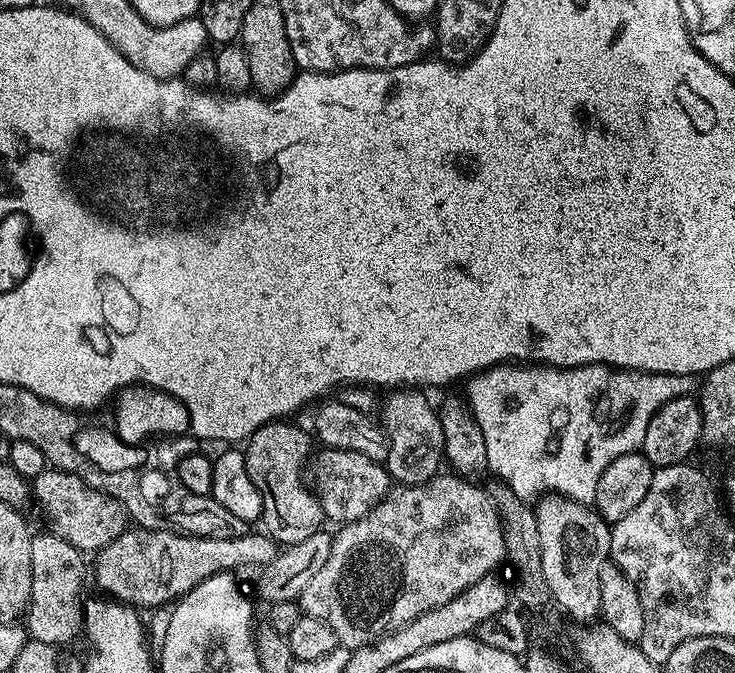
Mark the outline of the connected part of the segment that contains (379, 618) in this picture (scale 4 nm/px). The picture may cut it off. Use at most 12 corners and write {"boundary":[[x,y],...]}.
{"boundary":[[393,487],[298,597],[351,650],[505,563],[487,491]]}

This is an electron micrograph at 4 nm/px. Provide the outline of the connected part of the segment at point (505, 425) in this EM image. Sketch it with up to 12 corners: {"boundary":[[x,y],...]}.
{"boundary":[[505,362],[466,403],[518,498],[596,499],[691,376]]}

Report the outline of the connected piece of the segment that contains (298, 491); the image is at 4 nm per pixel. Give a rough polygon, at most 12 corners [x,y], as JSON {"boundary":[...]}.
{"boundary":[[263,424],[242,448],[263,531],[303,542],[326,520],[306,483],[308,436]]}

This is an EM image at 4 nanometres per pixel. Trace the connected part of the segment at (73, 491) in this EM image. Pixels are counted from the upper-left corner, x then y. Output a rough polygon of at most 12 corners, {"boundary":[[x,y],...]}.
{"boundary":[[49,466],[31,481],[51,531],[81,554],[129,527],[122,502]]}

